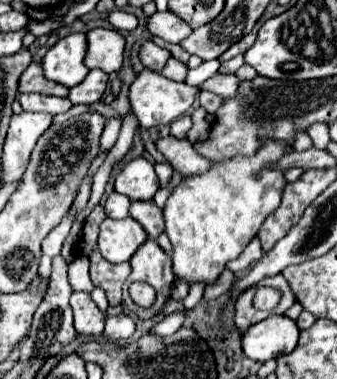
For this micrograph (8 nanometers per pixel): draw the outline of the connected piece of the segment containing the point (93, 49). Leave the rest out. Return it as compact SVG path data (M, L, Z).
M96 27L88 31L88 53L84 57L86 67L112 73L112 69L122 67L124 45L126 41L116 29Z

